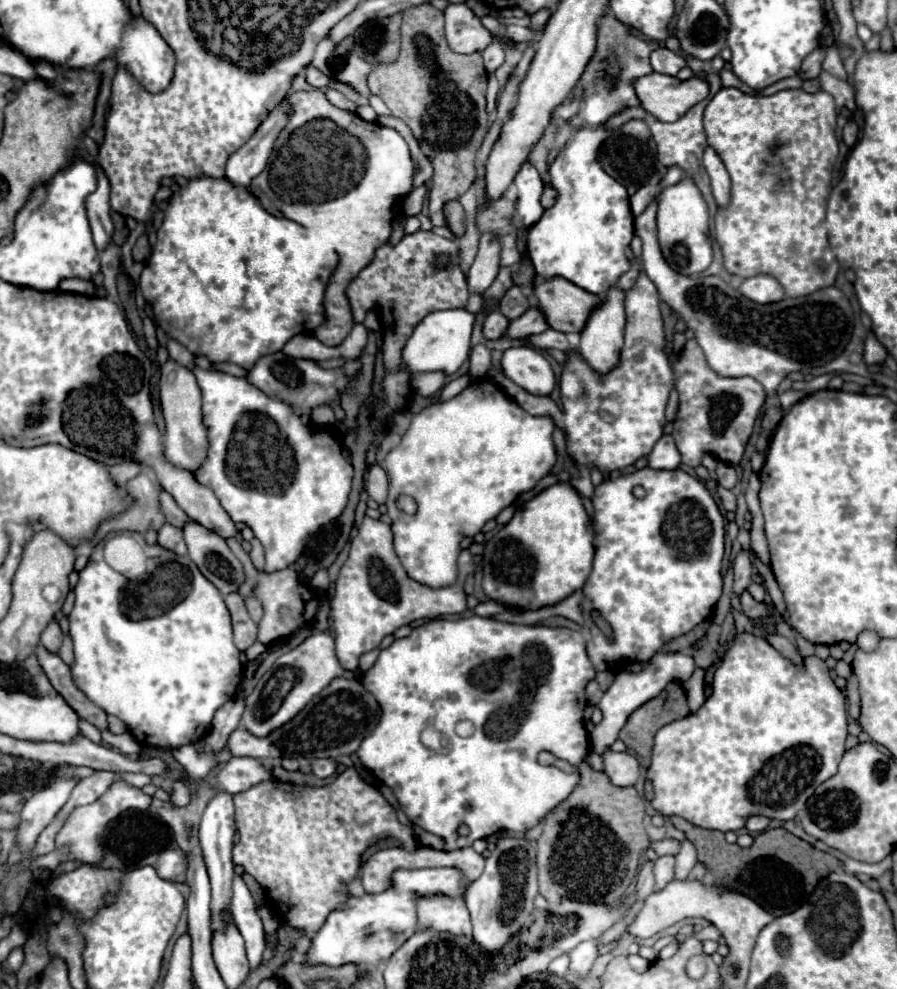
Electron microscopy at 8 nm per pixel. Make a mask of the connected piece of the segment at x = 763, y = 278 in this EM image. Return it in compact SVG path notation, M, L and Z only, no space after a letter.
M767 274L747 278L739 286L739 292L743 292L743 296L747 296L749 300L755 300L757 304L771 304L785 298L781 284L773 276L767 276Z

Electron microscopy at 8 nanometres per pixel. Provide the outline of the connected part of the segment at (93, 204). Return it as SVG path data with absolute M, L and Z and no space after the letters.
M97 168L97 190L87 196L87 218L93 234L93 242L97 250L103 250L113 236L113 222L111 222L111 206L109 206L109 180L107 176Z

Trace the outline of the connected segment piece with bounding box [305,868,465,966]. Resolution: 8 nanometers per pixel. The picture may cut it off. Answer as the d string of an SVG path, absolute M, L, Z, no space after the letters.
M457 868L397 870L391 876L391 880L393 888L385 890L383 894L375 896L365 894L355 900L349 898L345 908L333 910L323 928L311 936L313 944L309 954L305 954L305 962L327 966L343 966L349 962L363 966L381 966L417 930L417 914L415 914L417 896L465 894L461 890L461 872Z

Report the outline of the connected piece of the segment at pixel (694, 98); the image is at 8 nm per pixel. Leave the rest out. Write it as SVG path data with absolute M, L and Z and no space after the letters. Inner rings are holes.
M651 72L635 80L635 92L649 114L663 122L675 122L679 116L685 116L687 108L707 98L709 82L697 76L679 80L677 76Z

